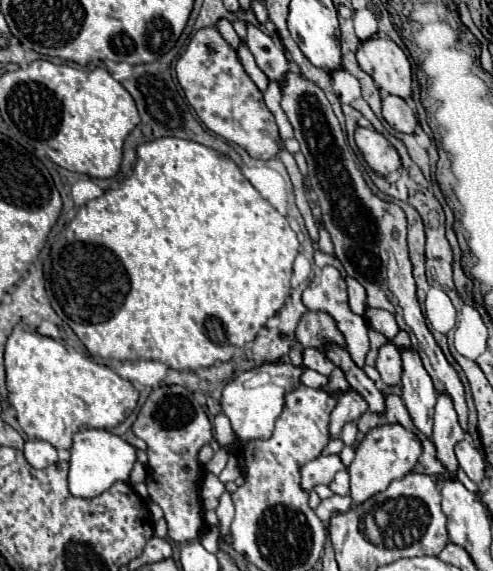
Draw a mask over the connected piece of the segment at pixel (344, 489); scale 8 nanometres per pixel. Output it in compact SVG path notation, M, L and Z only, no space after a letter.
M337 472L337 476L331 480L329 488L335 494L349 494L349 474L347 472Z

